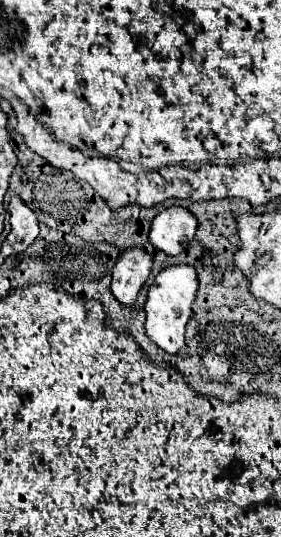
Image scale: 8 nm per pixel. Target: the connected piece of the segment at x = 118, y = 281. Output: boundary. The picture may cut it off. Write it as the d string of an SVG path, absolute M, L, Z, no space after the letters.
M129 248L119 254L113 268L111 292L123 306L131 306L135 302L141 286L149 278L151 264L151 256L141 248Z

